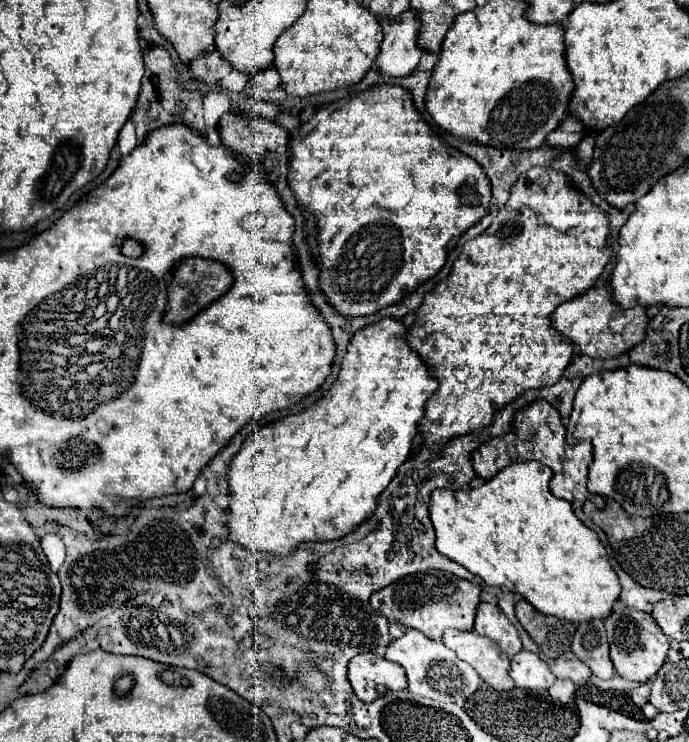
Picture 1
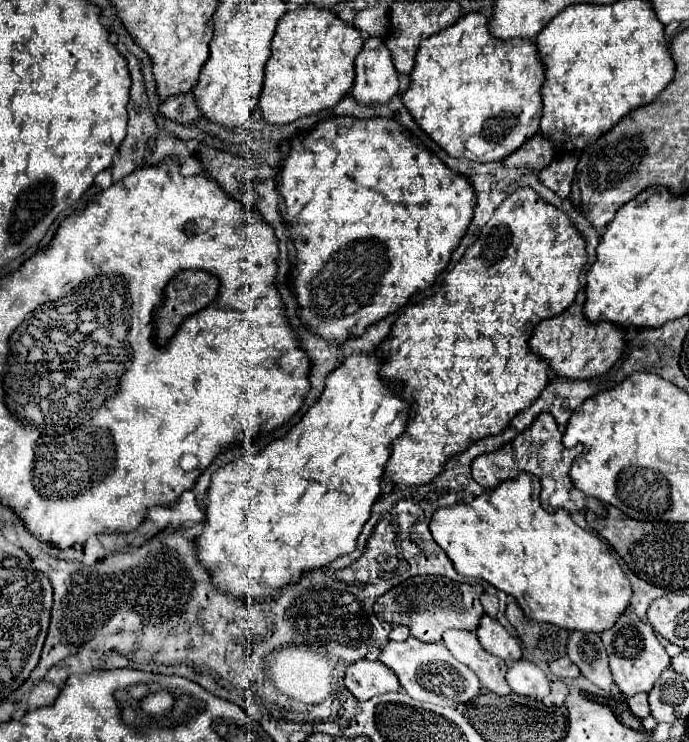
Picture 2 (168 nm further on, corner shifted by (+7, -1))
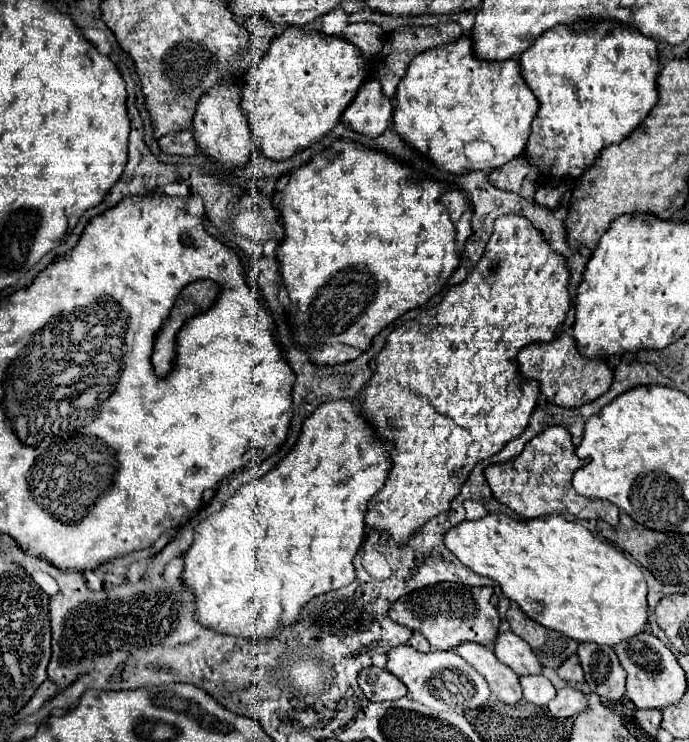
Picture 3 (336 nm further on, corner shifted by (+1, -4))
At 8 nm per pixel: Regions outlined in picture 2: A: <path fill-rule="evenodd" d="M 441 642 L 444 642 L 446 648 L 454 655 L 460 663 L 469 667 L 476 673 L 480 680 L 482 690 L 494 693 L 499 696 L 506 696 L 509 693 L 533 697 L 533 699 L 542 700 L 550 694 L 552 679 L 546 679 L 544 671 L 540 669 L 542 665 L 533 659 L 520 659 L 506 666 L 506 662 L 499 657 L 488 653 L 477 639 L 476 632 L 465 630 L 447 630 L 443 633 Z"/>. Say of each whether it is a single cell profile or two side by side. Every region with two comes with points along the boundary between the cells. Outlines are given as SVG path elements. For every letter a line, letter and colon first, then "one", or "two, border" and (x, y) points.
A: two, border (507, 666), (504, 677), (513, 691)

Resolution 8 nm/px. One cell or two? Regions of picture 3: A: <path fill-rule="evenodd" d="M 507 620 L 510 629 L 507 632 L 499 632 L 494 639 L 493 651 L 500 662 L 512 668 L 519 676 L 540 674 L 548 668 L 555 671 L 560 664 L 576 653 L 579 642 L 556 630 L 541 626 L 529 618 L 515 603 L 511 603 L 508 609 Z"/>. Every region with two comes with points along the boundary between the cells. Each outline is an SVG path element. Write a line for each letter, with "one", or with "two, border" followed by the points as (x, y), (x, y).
A: two, border (509, 630), (515, 635), (519, 635), (527, 643), (545, 668)

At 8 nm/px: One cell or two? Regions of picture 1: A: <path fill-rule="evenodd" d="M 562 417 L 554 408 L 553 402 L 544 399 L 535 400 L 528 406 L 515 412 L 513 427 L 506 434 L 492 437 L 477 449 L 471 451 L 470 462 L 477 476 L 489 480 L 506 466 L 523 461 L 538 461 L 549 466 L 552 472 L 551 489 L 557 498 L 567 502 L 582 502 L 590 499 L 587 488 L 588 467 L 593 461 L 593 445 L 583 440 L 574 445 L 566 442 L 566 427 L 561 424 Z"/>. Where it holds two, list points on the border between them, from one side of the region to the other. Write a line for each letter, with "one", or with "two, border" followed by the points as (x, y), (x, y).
A: one

